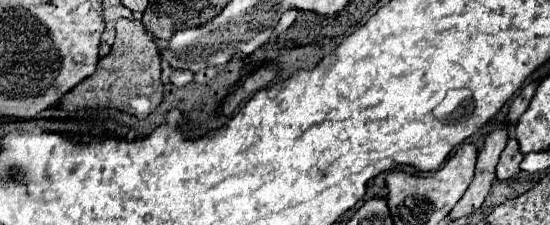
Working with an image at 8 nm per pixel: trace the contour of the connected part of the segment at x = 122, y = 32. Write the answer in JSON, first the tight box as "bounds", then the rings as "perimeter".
{"bounds":[57,19,163,119],"perimeter":[[[119,19],[117,21],[117,37],[115,43],[103,59],[97,63],[95,75],[81,81],[73,87],[57,107],[65,111],[75,109],[93,109],[93,107],[111,107],[125,111],[137,119],[145,119],[163,99],[163,85],[161,85],[161,59],[159,49],[153,43],[153,35],[143,29],[141,21]]]}

